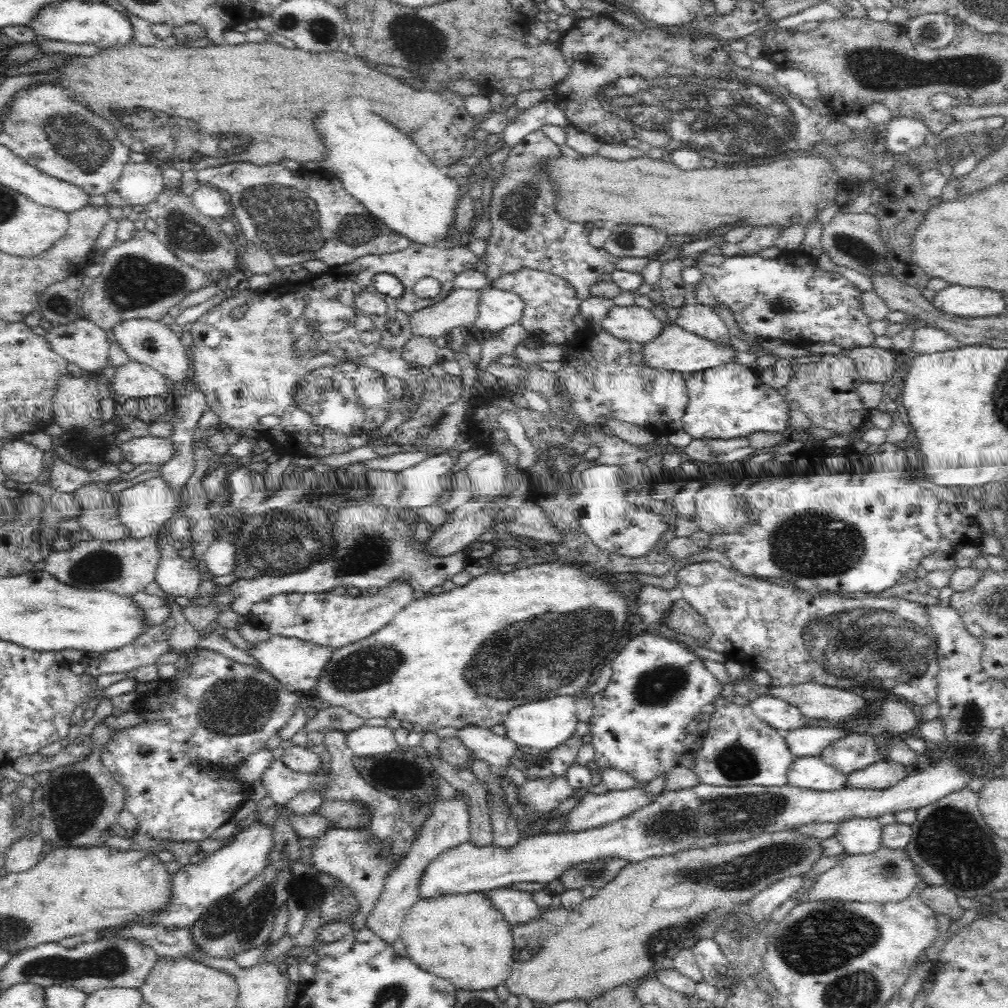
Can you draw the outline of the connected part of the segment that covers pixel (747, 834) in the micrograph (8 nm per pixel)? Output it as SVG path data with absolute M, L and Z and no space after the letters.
M940 762L939 764L934 764L934 766L928 768L924 772L913 772L911 771L910 775L900 781L898 784L894 784L890 788L884 790L874 790L874 789L864 789L864 788L856 788L856 787L844 787L840 790L834 791L815 791L815 790L808 790L803 788L794 787L792 785L784 785L781 787L763 787L758 785L748 785L743 787L727 787L727 786L714 786L709 784L696 784L694 788L686 788L677 791L666 791L663 790L660 794L656 795L656 798L650 802L650 804L646 804L644 808L638 808L636 812L630 814L630 816L626 816L626 818L620 818L620 820L615 820L614 822L605 824L601 827L594 827L591 829L586 829L580 832L564 832L564 833L556 833L556 834L548 834L548 833L540 833L538 835L534 835L531 837L521 837L516 844L512 846L512 848L498 848L493 844L490 846L477 846L472 844L470 841L463 842L458 846L446 849L443 853L440 853L434 860L430 861L430 864L426 867L426 870L421 874L419 885L418 885L418 896L419 900L425 900L429 898L436 898L439 896L446 896L446 895L457 895L457 894L466 894L469 892L485 892L486 890L494 890L494 888L502 888L507 887L512 884L516 884L516 882L552 882L552 880L559 878L559 876L564 872L567 868L573 866L573 864L580 864L585 862L590 862L596 860L600 857L620 857L622 859L626 859L632 863L642 862L642 860L646 860L649 858L659 857L659 856L666 856L676 851L685 851L690 849L705 849L706 847L711 847L717 844L726 844L726 843L735 843L738 841L748 840L750 838L754 838L755 836L761 835L762 833L773 833L773 832L780 832L784 830L784 828L792 828L792 826L802 826L802 824L812 824L812 823L838 823L842 822L842 820L850 820L850 818L868 818L868 819L876 819L882 814L896 814L896 812L902 812L902 810L918 810L918 808L924 808L927 804L932 804L934 801L937 801L939 798L946 796L948 793L959 791L960 789L964 789L968 782L972 779L976 778L973 777L973 774L965 772L957 766L956 763L953 762Z

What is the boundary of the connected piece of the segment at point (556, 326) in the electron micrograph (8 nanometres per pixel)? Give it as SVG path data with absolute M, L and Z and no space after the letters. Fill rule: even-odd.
M522 268L518 272L507 273L490 282L490 287L514 292L524 301L524 310L519 320L520 325L524 325L529 336L539 344L565 345L574 338L575 332L579 330L573 318L579 312L580 301L575 289L564 278L541 270Z

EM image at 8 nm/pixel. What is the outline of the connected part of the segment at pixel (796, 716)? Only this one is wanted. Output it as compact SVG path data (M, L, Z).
M759 696L749 705L754 714L776 730L794 730L806 727L805 716L792 704L774 696Z

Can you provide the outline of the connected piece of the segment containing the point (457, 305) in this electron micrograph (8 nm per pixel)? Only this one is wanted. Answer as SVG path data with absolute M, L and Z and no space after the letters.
M453 289L438 303L429 304L410 316L412 335L432 337L450 333L452 328L466 330L478 316L478 302L483 290Z

